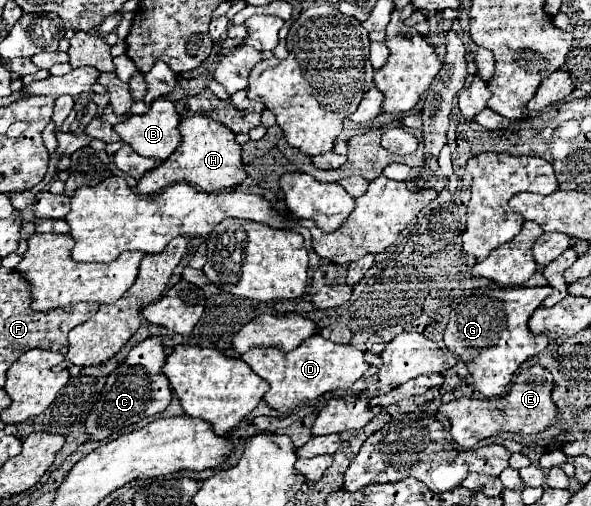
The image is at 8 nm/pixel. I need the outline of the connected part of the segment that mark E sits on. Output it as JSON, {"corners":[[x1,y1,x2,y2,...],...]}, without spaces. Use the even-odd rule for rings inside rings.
{"corners":[[529,367,517,373,509,393,505,393,499,399,471,399,461,397,447,405,441,405,439,411,449,419,451,423,451,437,453,441,463,447,471,449,479,441,499,435,503,431,515,431,515,433,539,433,545,427,549,427,557,415,557,407,551,401,551,389,553,389,553,377,551,373,541,367]]}

